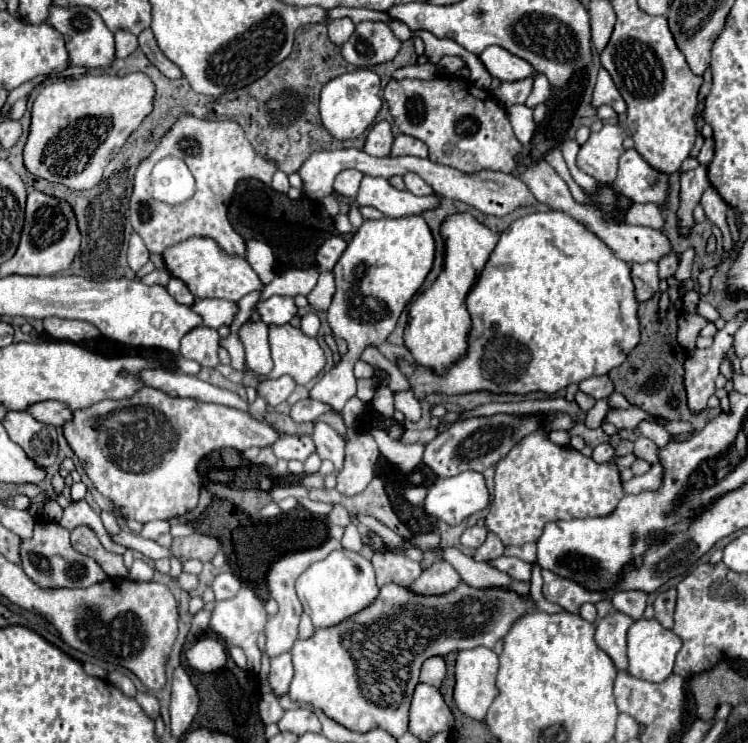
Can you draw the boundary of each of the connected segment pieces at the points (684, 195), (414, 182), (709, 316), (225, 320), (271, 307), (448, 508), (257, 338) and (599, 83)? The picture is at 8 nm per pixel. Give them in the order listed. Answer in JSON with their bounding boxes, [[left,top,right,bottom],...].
[[679,165,709,233],[405,173,433,195],[697,301,721,321],[191,299,239,329],[259,295,297,325],[425,471,489,525],[239,323,273,375],[591,67,627,115]]

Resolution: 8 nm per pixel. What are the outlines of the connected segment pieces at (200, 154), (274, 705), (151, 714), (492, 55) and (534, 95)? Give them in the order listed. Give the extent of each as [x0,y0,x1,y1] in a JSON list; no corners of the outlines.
[[129,115,275,257],[259,695,283,725],[135,693,159,721],[479,45,533,81],[525,71,549,107]]

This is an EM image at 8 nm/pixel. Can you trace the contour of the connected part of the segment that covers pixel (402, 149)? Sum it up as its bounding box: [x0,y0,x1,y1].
[391,135,427,157]

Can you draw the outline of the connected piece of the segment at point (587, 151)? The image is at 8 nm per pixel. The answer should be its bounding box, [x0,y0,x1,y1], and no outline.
[577,125,625,183]

